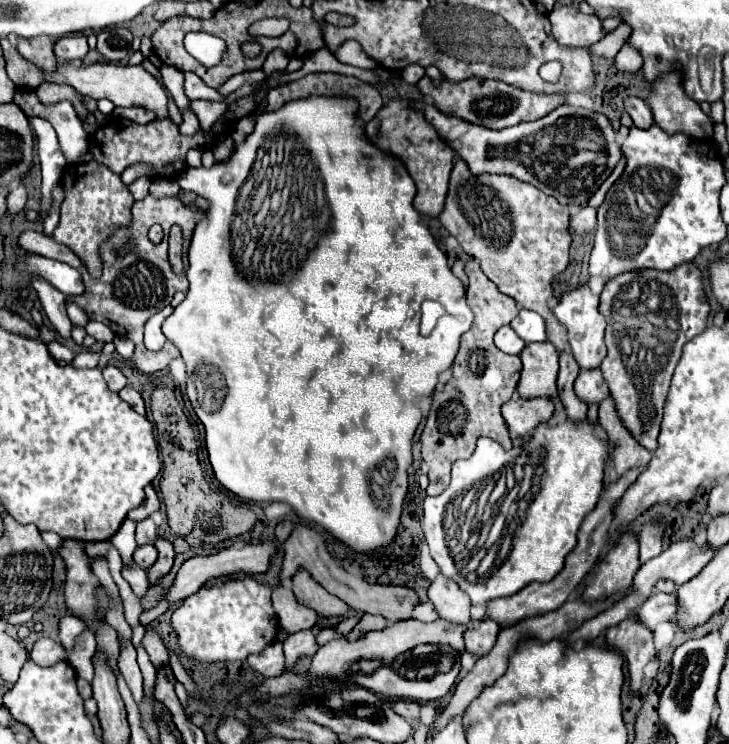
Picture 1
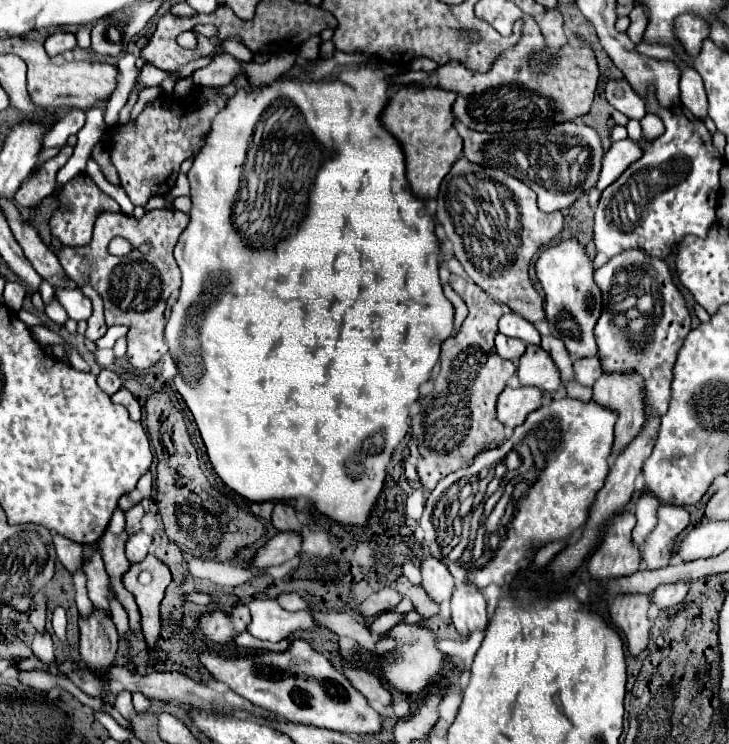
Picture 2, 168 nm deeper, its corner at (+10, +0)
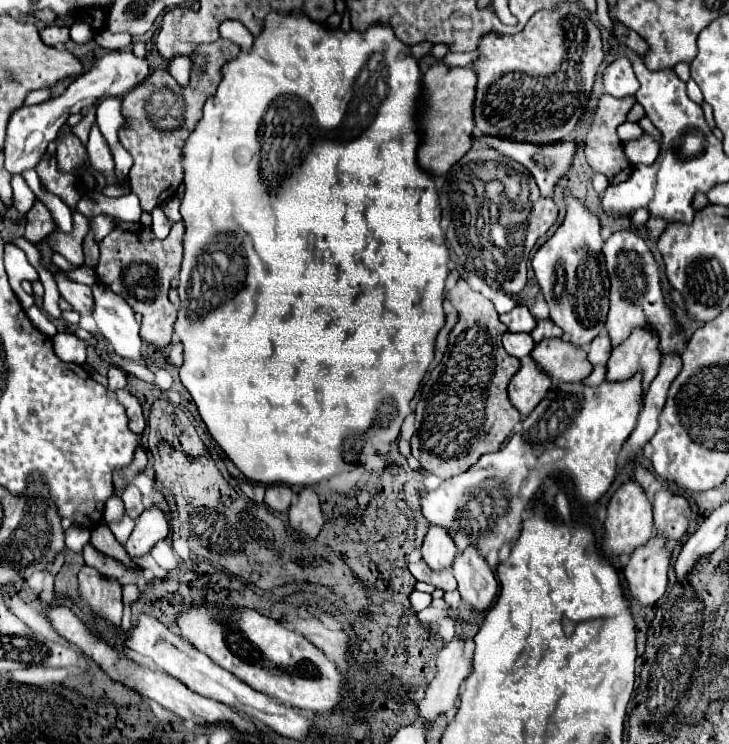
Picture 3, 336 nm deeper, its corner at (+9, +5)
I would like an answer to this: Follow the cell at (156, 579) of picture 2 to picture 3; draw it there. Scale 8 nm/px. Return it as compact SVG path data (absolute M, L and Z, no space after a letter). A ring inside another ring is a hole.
M108 525L96 527L96 529L92 531L90 543L92 543L100 553L104 553L104 555L108 555L108 557L114 557L114 559L118 559L120 563L124 563L128 569L134 569L134 571L140 569L140 567L132 561L132 557L126 555L124 547L116 541L116 537L114 537L112 531L108 529Z

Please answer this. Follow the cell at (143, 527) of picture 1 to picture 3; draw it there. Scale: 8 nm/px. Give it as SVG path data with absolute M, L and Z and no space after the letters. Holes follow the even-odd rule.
M132 485L128 487L128 491L124 491L120 495L120 499L124 501L124 507L126 507L126 515L130 515L132 519L138 519L138 515L144 511L144 505L142 505L142 497L140 497L140 491Z

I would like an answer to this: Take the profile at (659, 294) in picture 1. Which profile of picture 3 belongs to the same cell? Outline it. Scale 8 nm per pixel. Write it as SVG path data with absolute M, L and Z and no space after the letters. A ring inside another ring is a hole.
M638 211L636 215L632 215L628 229L618 231L604 243L602 251L604 251L604 259L606 259L608 279L612 285L606 331L612 341L612 347L618 347L620 343L624 343L624 339L630 337L630 333L634 329L652 327L660 339L658 341L660 353L662 355L680 355L686 347L686 335L678 327L676 317L664 299L662 285L660 285L660 265L640 235L640 227L644 227L646 221L648 221L646 211Z

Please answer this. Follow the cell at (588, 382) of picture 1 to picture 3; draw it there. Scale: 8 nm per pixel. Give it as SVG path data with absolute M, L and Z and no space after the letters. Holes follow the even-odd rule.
M602 331L588 347L588 361L596 367L596 365L606 365L608 357L610 357L610 351L612 351L612 345L610 345L610 339L606 335L606 331Z

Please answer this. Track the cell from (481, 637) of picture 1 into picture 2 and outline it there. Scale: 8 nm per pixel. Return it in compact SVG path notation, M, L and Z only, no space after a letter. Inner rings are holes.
M469 580L455 586L451 612L453 612L453 624L461 636L467 636L471 630L487 628L489 618L487 618L485 596L479 588L473 588Z

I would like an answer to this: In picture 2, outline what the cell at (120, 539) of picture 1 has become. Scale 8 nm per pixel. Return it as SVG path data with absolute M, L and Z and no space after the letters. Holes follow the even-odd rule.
M119 506L113 510L113 518L111 518L107 530L113 534L121 534L125 530L125 512Z

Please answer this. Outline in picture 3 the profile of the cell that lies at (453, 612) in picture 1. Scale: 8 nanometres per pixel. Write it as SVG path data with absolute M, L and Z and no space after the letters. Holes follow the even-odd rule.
M430 525L424 543L422 543L422 559L432 571L442 571L452 567L452 561L456 557L456 547L454 541L446 531L440 527Z

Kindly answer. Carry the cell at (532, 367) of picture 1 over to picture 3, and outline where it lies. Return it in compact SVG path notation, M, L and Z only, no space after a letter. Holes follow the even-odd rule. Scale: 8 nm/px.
M564 339L540 341L532 349L530 357L546 375L564 383L582 381L592 371L586 359L586 351L582 351L580 347L572 347L572 343Z

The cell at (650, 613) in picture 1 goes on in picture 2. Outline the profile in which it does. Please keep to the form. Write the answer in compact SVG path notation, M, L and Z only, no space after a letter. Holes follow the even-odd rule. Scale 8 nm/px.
M661 584L661 588L653 592L655 608L669 608L679 604L685 598L687 590L689 590L689 584Z

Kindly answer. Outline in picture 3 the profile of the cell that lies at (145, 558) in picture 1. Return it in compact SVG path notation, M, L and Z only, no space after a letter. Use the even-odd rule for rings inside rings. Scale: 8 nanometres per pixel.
M152 507L146 509L138 519L136 519L136 527L132 531L132 535L128 537L124 549L130 557L140 557L146 555L158 541L166 539L168 535L168 523L166 517L160 509Z

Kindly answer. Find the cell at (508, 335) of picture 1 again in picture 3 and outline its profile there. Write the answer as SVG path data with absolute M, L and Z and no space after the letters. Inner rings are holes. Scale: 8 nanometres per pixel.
M506 331L504 337L502 337L502 345L504 345L508 355L522 359L522 357L530 355L534 341L532 341L530 333L510 333L510 331Z

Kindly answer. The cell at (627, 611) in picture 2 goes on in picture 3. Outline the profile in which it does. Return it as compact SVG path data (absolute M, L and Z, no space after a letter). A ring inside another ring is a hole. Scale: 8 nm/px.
M654 535L646 547L634 551L622 571L630 597L644 607L654 605L666 591L670 555L666 553L664 543L664 539Z

